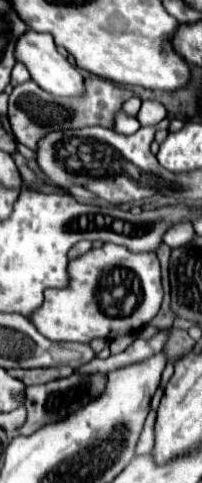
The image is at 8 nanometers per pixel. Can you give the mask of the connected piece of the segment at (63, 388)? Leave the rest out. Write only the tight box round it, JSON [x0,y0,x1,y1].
[18,371,108,435]

